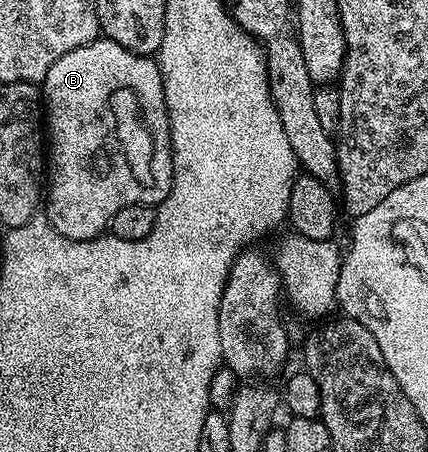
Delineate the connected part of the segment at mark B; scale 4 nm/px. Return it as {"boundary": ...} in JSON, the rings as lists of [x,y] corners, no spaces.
{"boundary":[[[99,36],[94,41],[80,48],[72,48],[72,52],[60,56],[52,68],[48,68],[45,78],[40,83],[40,93],[44,99],[44,126],[48,131],[48,185],[44,190],[44,207],[47,220],[60,236],[68,236],[68,240],[92,240],[105,235],[108,227],[118,214],[132,204],[157,207],[165,200],[174,186],[174,165],[172,164],[172,144],[170,143],[170,121],[168,108],[164,100],[164,84],[157,61],[144,54],[133,54],[128,48],[120,48],[110,38]]]}

